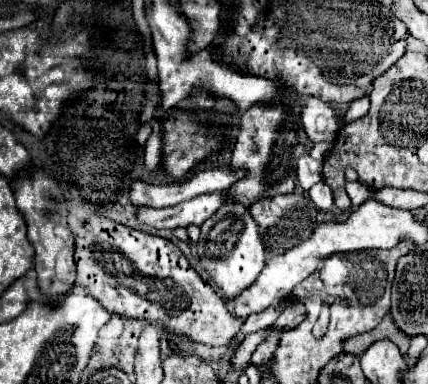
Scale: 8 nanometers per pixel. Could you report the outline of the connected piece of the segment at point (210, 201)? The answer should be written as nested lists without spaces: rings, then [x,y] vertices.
[[[215,191],[165,209],[141,207],[137,213],[137,221],[157,229],[203,225],[223,203],[227,203],[227,199],[231,199],[229,191]]]

